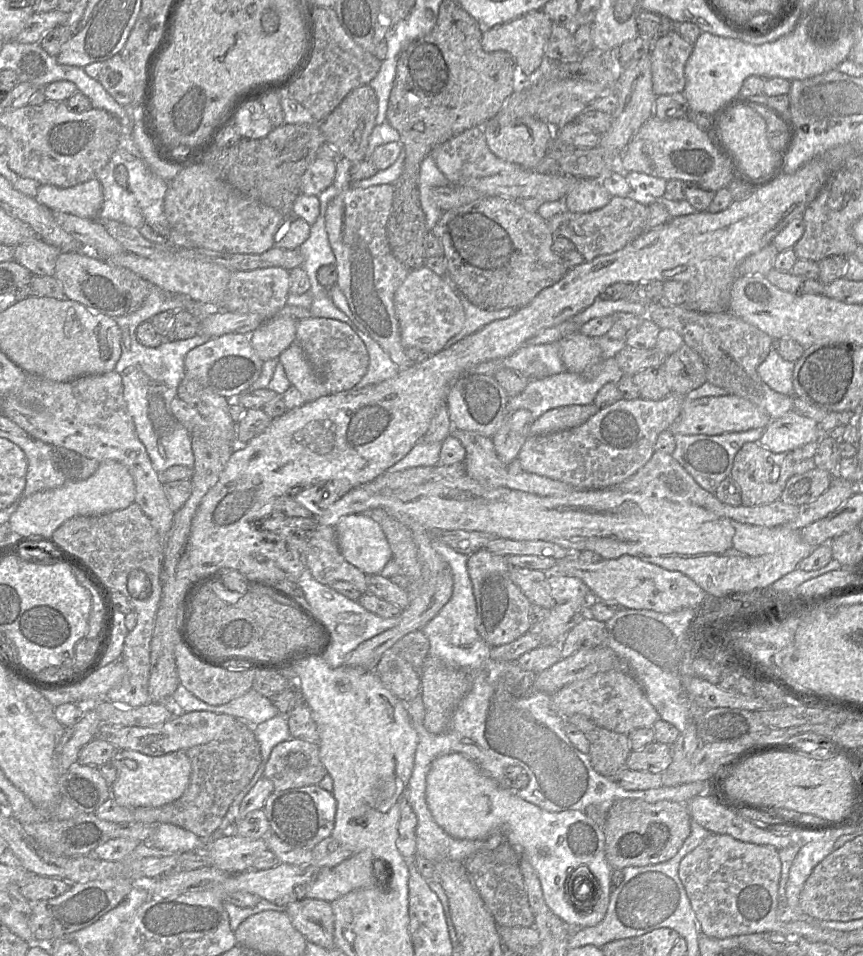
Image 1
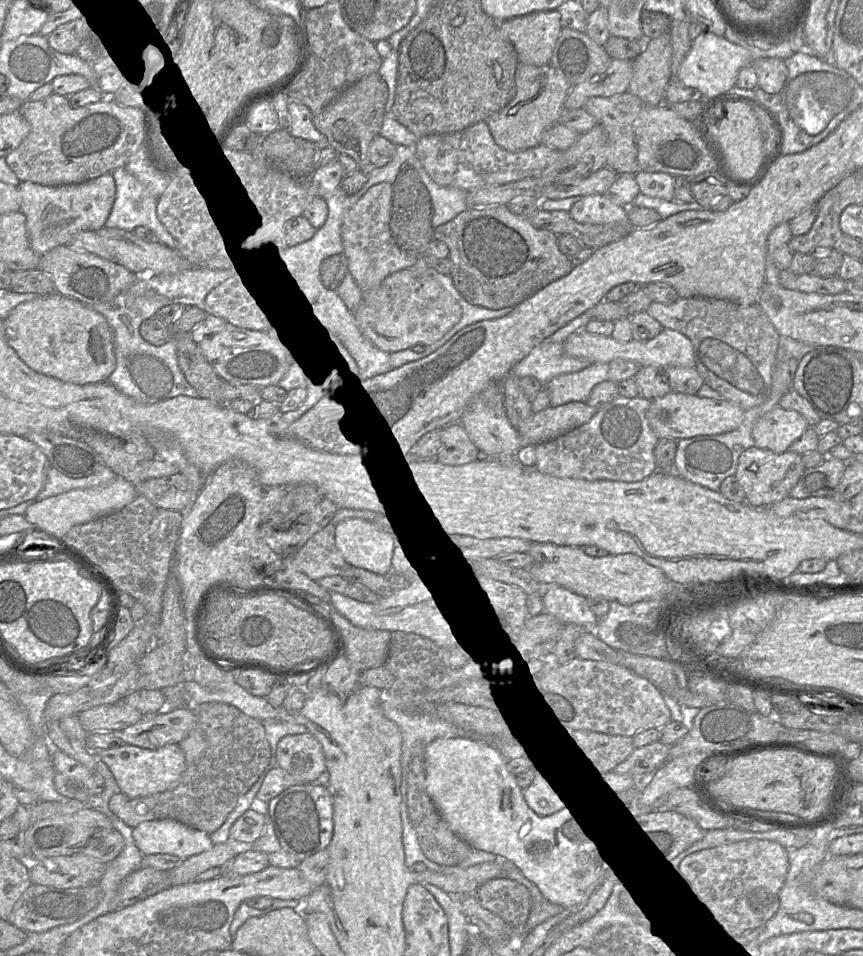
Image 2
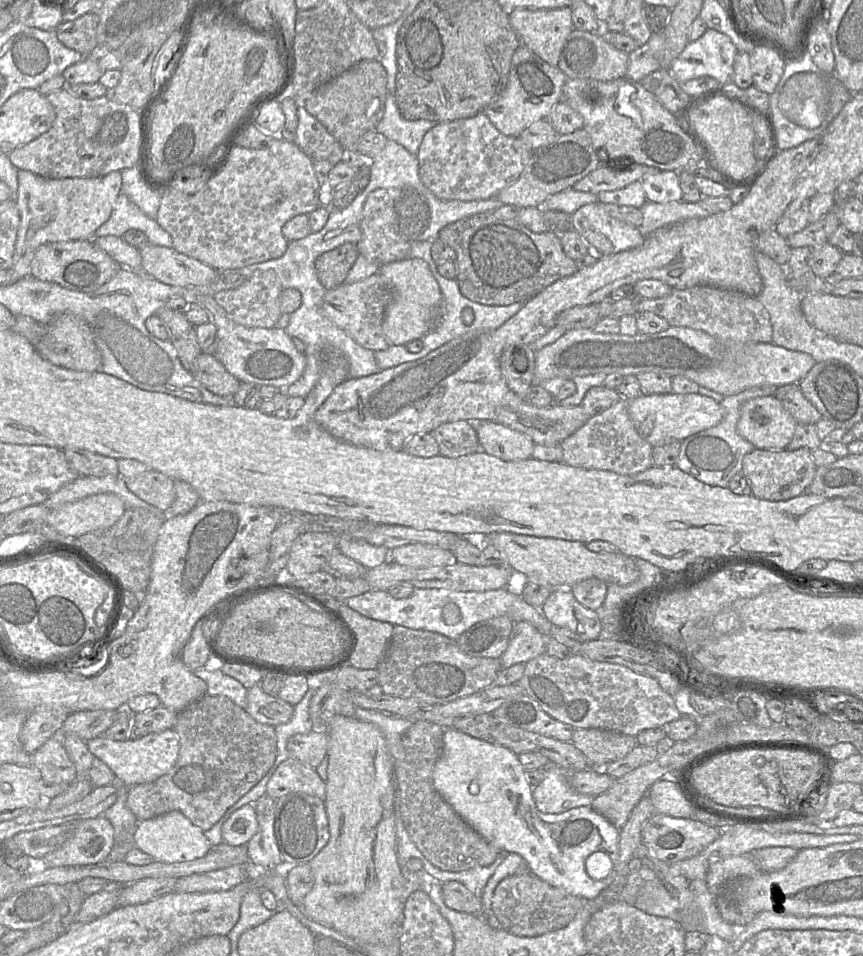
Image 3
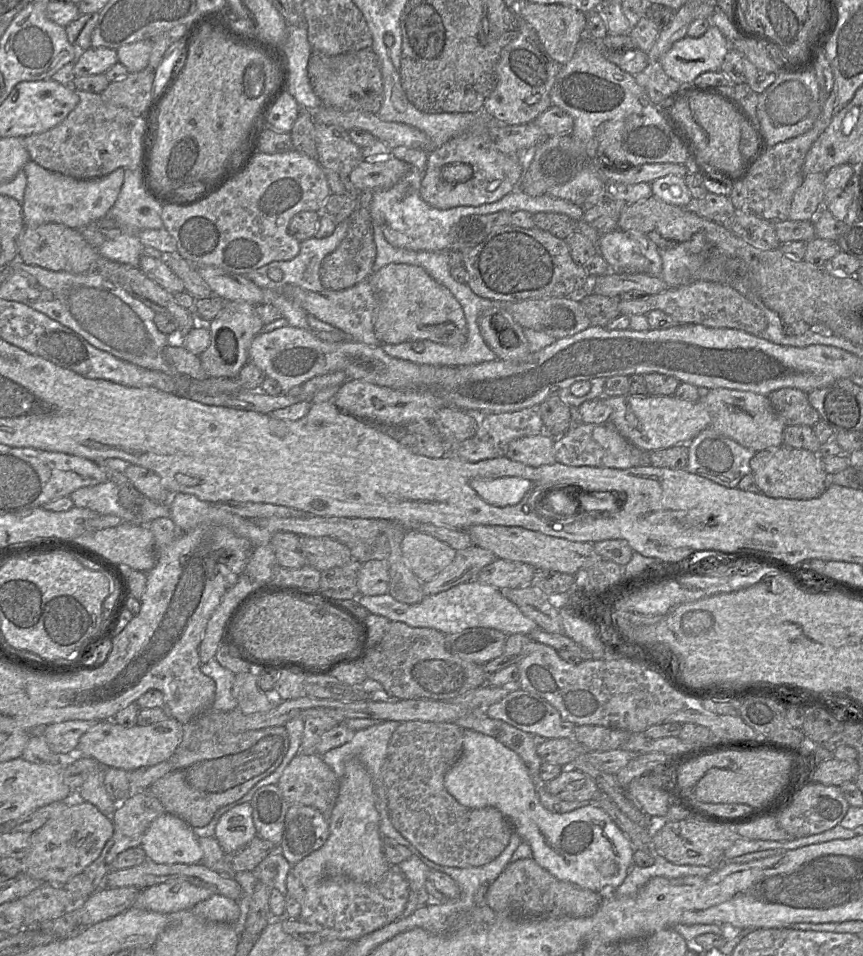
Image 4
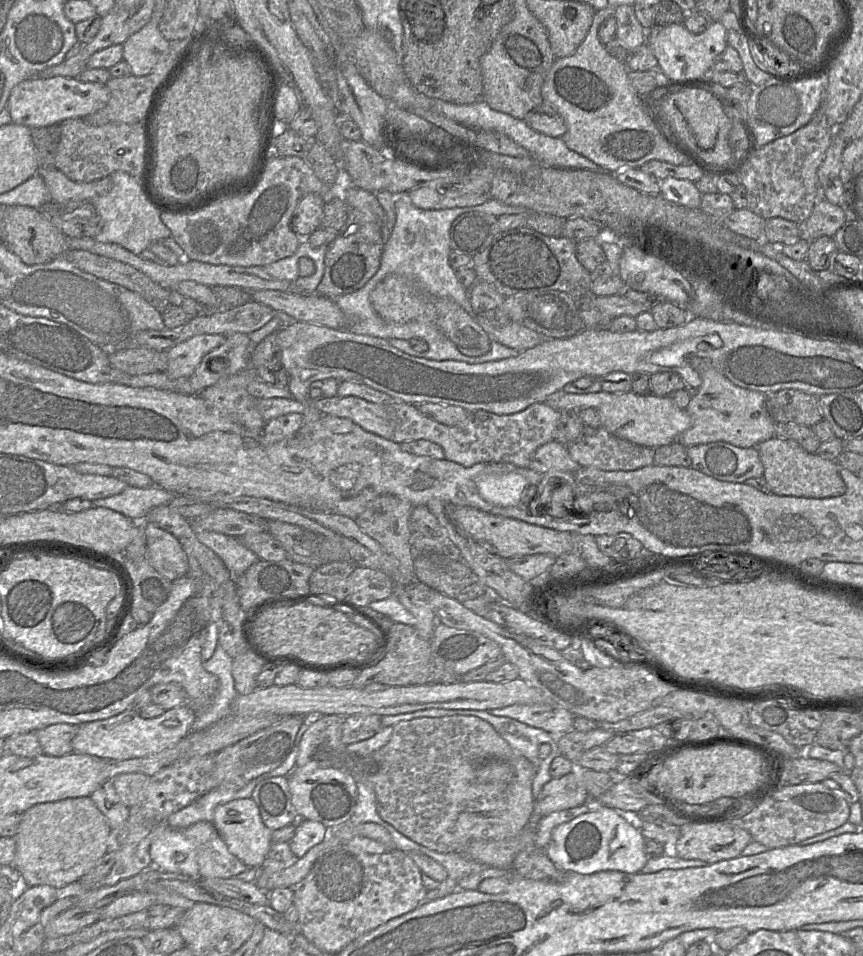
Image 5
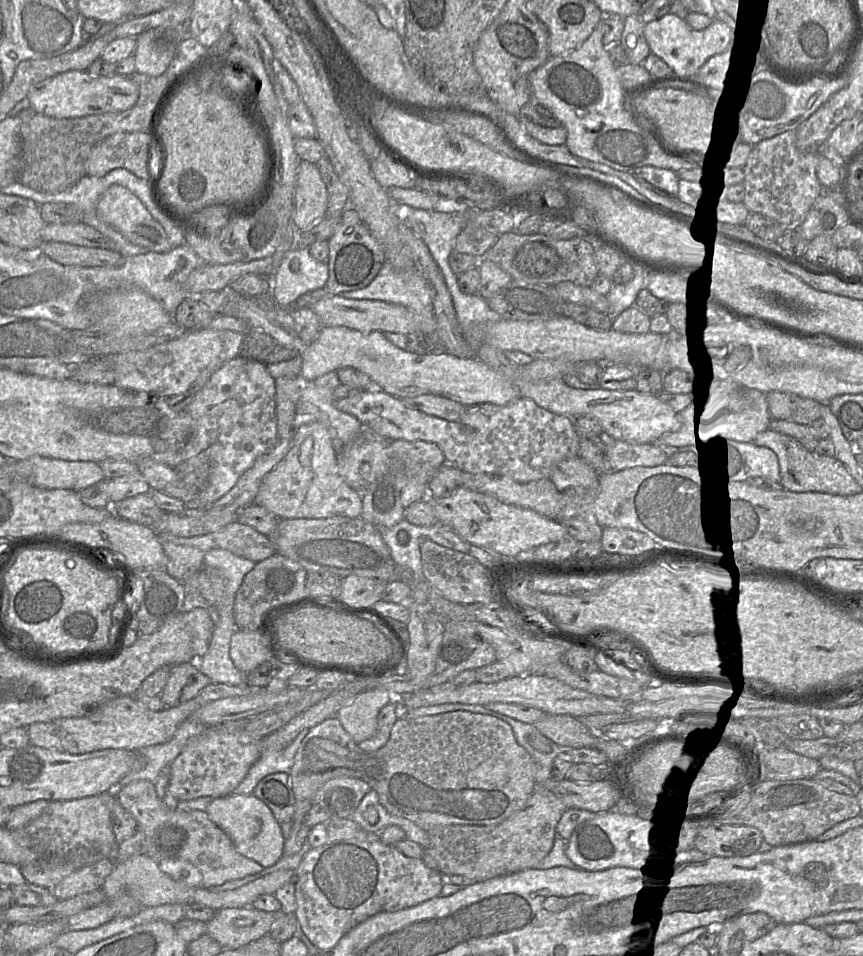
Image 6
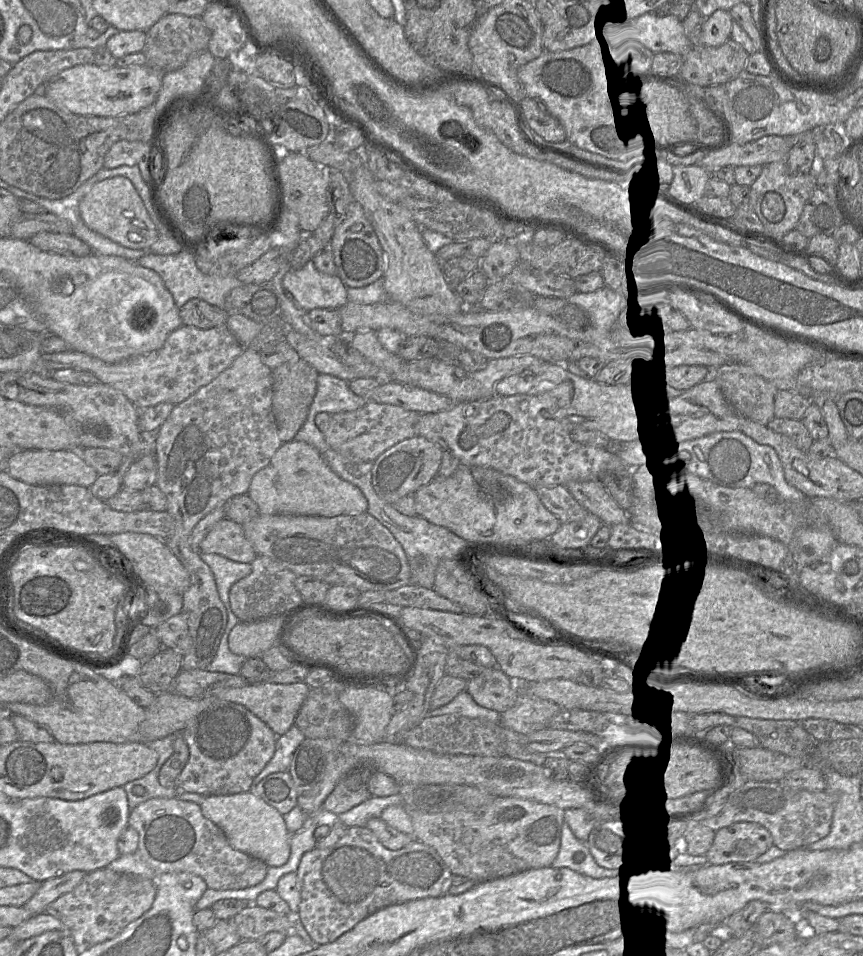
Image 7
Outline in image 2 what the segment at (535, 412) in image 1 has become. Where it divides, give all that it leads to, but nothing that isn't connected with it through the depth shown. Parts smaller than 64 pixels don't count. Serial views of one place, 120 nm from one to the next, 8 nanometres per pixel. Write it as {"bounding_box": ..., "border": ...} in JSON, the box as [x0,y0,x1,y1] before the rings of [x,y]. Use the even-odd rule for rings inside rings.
{"bounding_box":[543,363,609,407],"border":[[[592,363],[590,366],[569,374],[559,375],[543,385],[550,392],[550,407],[568,402],[586,402],[591,390],[608,380],[609,364]]]}

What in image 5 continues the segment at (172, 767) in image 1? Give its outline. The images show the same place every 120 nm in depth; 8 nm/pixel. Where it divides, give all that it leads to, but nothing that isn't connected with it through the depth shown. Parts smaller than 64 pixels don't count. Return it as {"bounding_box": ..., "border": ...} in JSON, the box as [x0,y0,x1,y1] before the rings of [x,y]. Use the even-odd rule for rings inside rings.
{"bounding_box":[72,703,195,760],"border":[[[186,703],[150,719],[142,718],[128,708],[107,719],[79,724],[72,740],[72,748],[74,753],[93,755],[105,760],[141,758],[175,746],[191,732],[194,720],[195,713]]]}

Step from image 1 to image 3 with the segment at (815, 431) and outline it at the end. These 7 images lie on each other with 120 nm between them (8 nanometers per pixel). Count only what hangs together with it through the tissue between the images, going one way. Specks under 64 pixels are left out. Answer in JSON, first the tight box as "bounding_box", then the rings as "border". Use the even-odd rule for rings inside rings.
{"bounding_box":[736,396,797,449],"border":[[[772,396],[752,398],[740,408],[736,430],[756,449],[786,449],[797,426],[795,418]]]}

